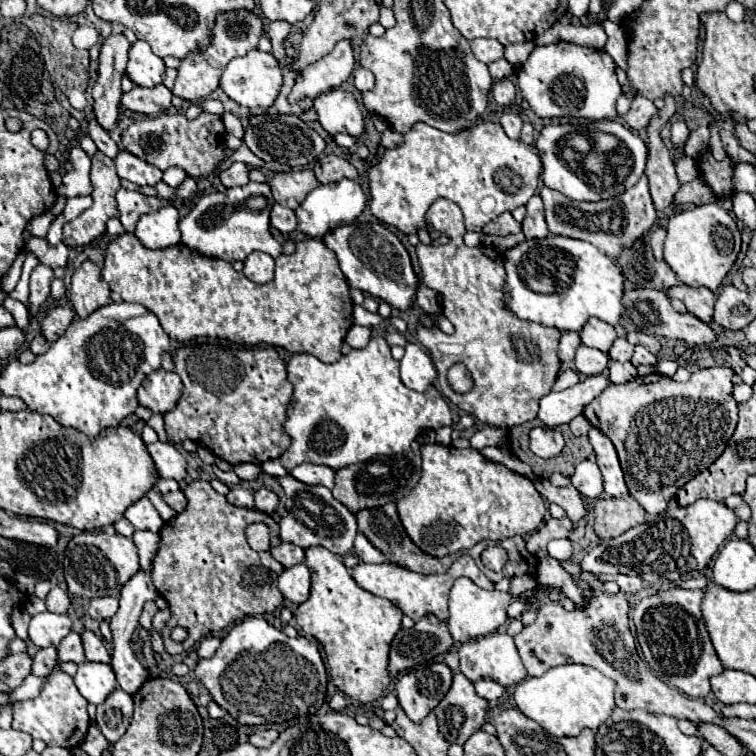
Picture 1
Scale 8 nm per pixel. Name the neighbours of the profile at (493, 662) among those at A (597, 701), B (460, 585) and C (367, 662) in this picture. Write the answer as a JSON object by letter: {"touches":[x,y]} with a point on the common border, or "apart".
{"A":{"touches":[520,681]},"B":{"touches":[479,636]},"C":"apart"}

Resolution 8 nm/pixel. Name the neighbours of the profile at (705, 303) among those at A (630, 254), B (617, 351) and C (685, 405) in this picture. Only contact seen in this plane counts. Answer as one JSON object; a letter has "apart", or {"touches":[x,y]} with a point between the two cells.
{"A":{"touches":[670,287]},"B":"apart","C":"apart"}

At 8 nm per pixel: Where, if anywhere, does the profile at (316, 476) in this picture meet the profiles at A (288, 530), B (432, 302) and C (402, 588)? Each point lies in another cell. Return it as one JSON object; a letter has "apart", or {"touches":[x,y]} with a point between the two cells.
{"A":{"touches":[308,484]},"B":"apart","C":"apart"}

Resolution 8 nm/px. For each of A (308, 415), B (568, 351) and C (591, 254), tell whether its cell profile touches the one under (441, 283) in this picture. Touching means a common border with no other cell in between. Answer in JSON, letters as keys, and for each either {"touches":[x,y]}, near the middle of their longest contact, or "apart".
{"A":{"touches":[442,395]},"B":{"touches":[557,349]},"C":{"touches":[512,312]}}

